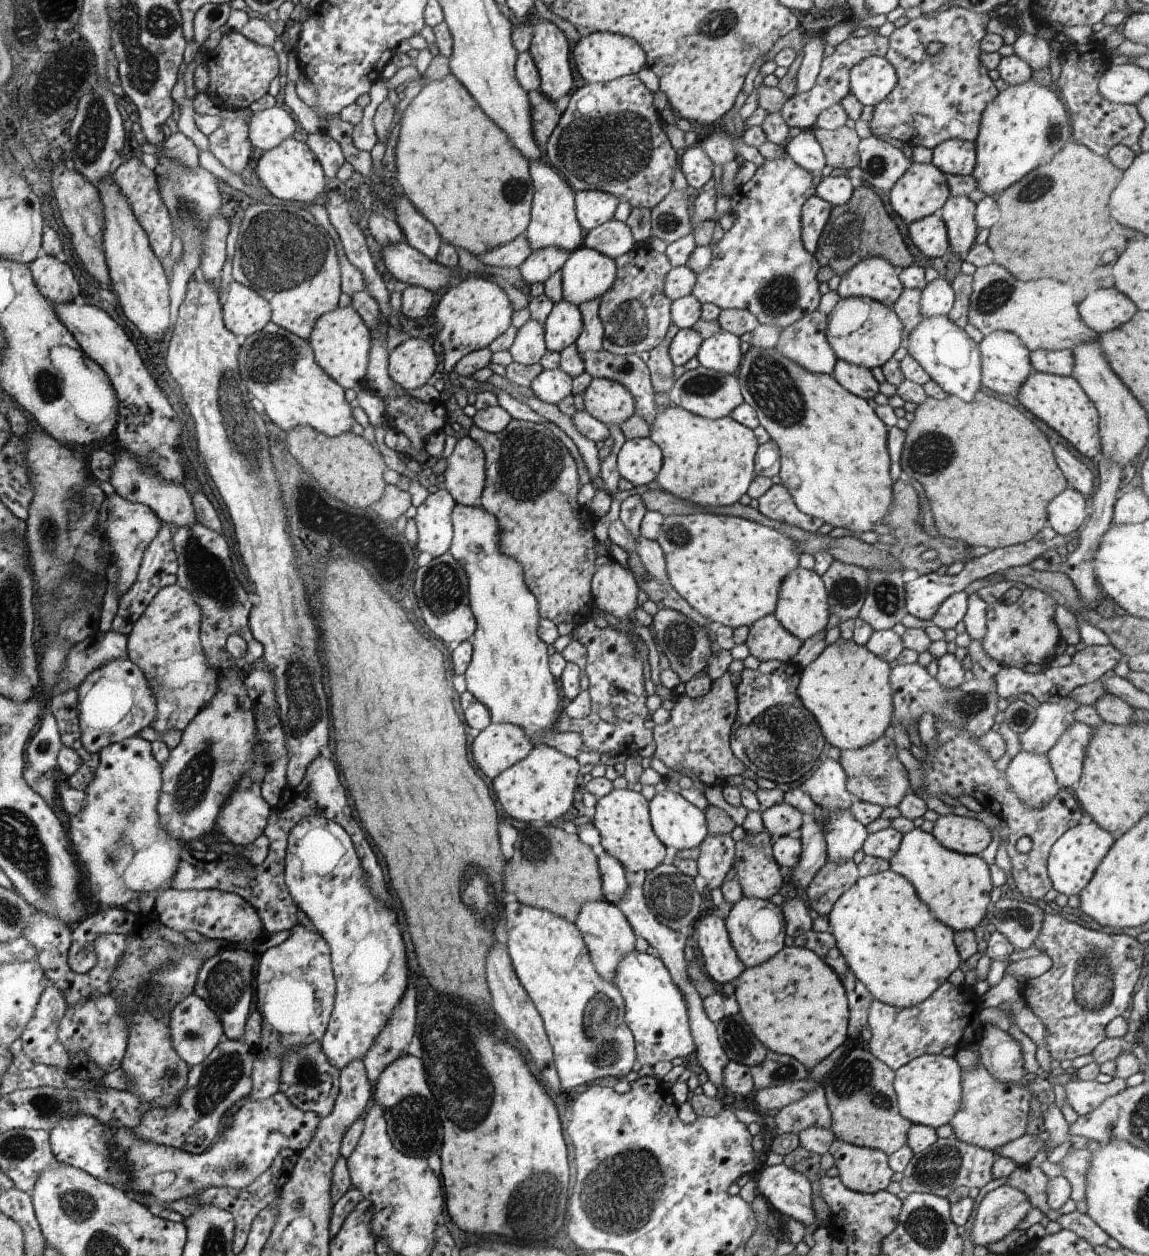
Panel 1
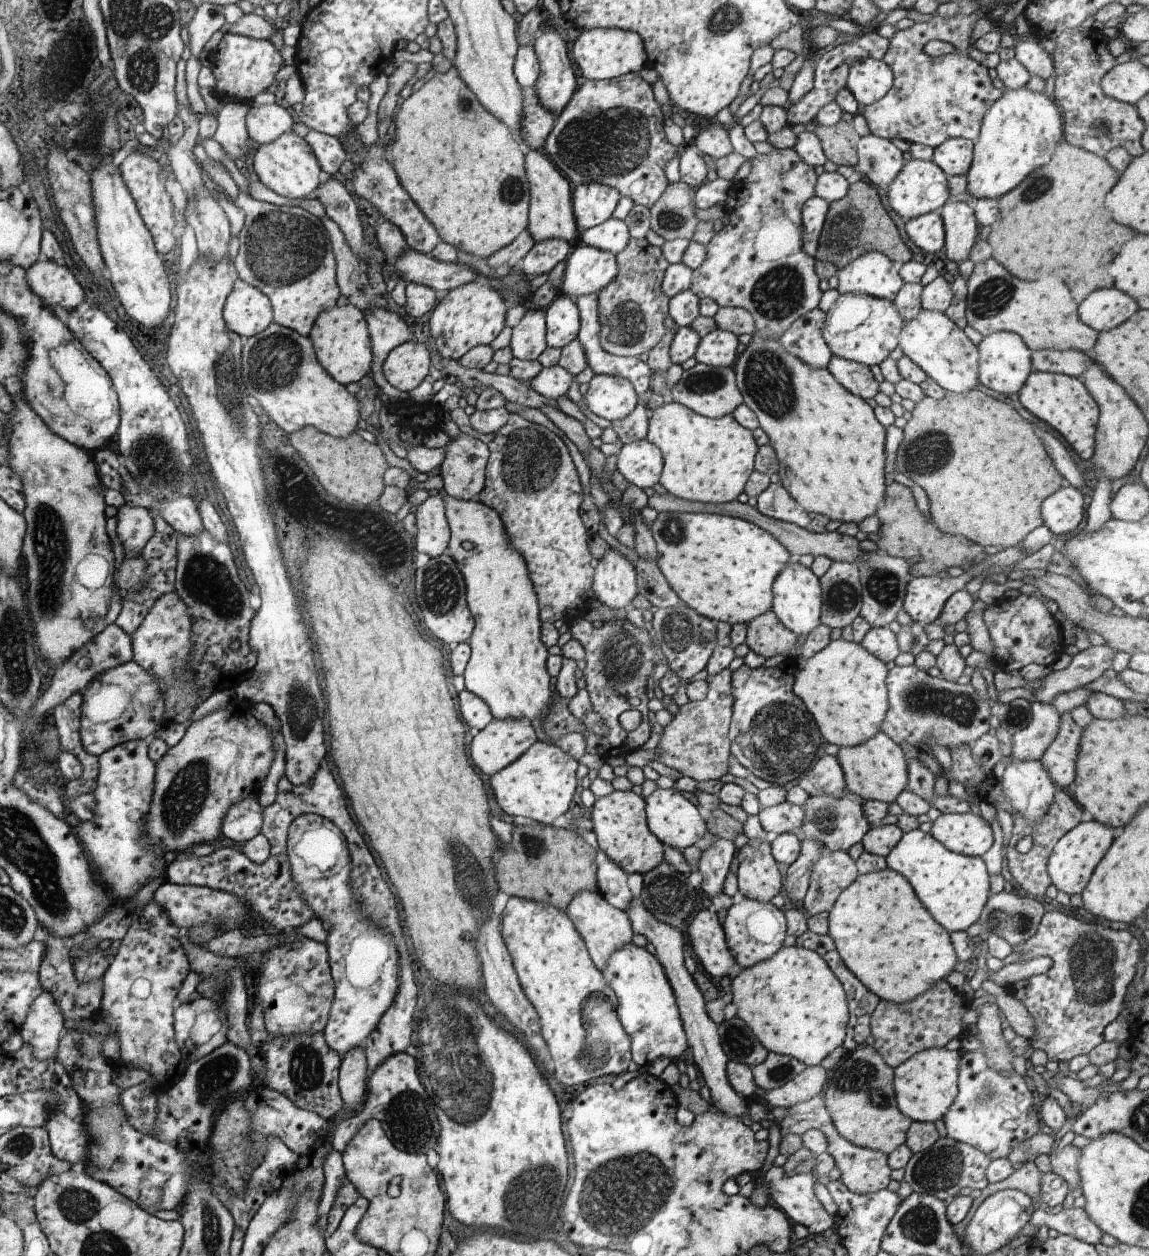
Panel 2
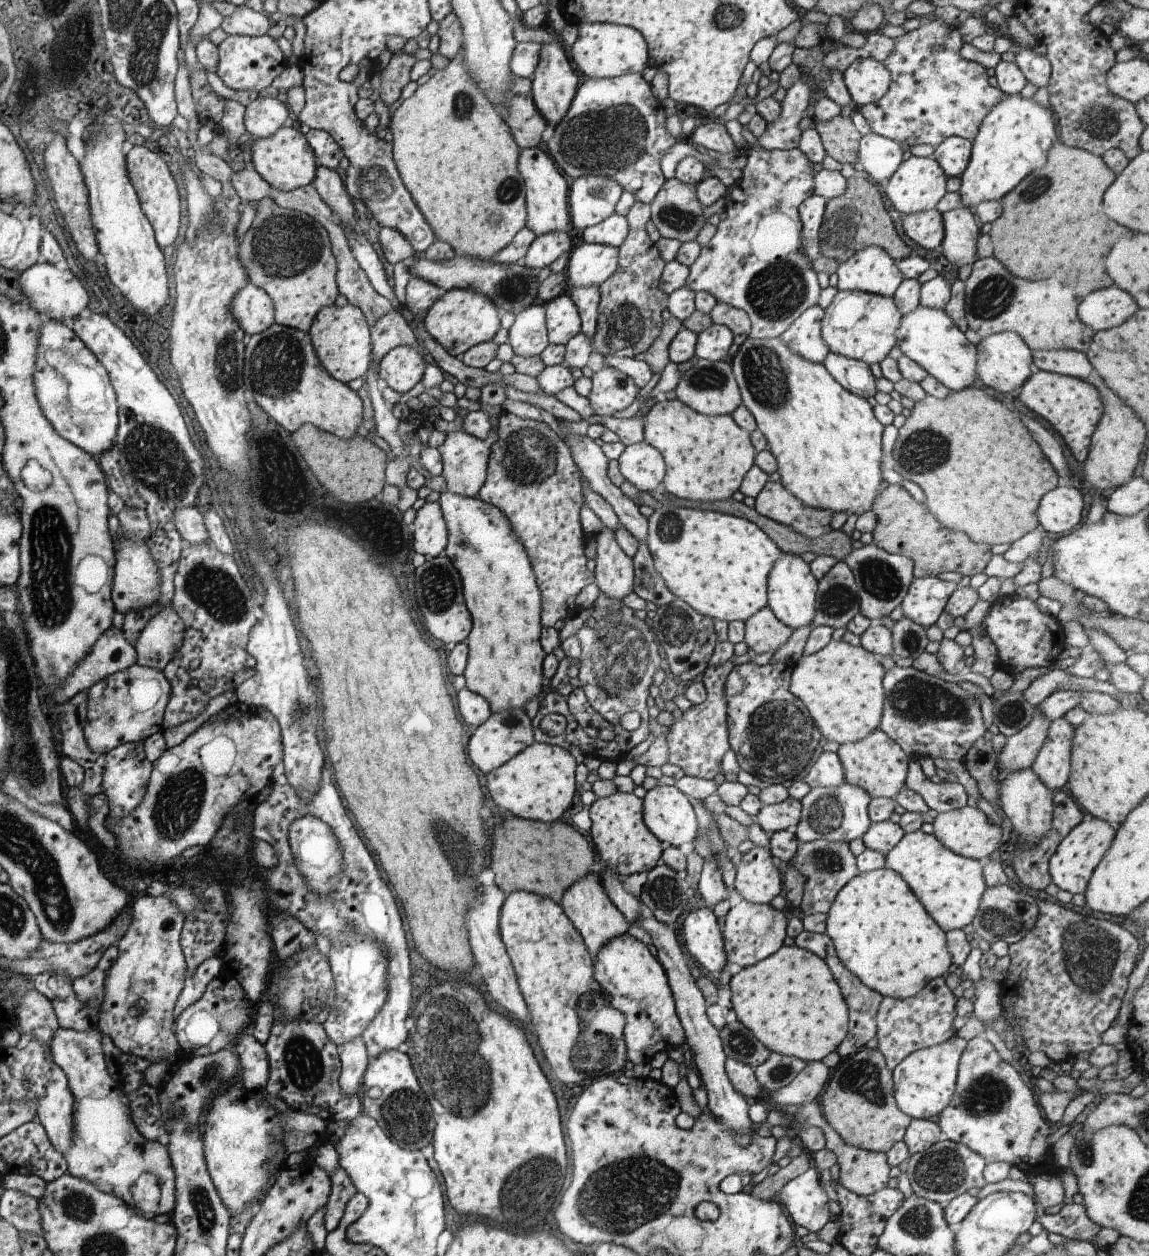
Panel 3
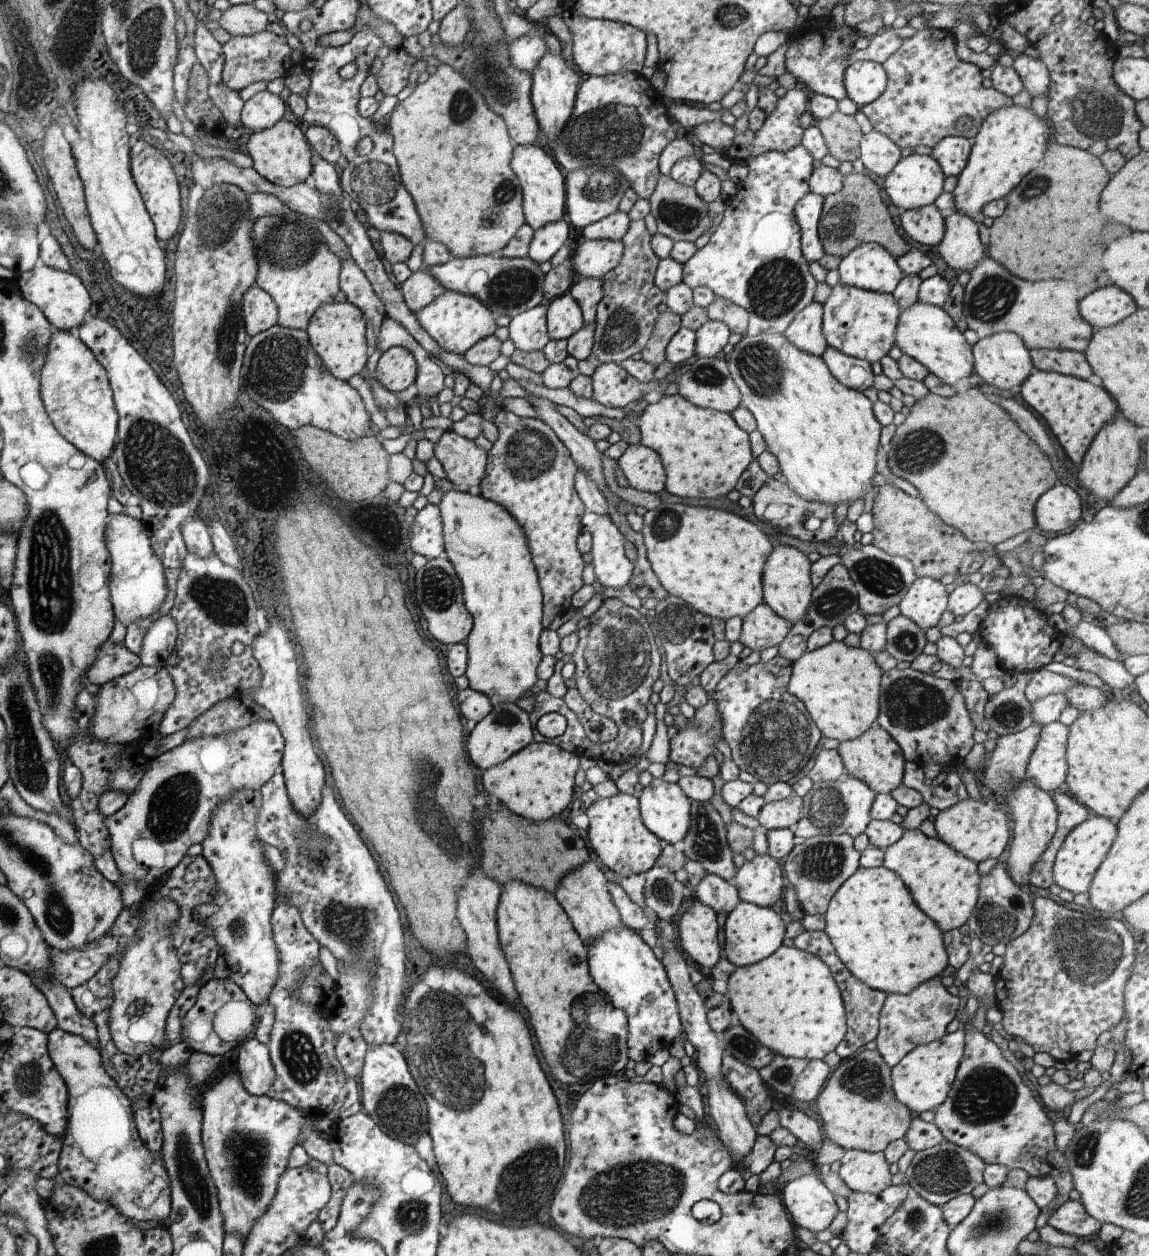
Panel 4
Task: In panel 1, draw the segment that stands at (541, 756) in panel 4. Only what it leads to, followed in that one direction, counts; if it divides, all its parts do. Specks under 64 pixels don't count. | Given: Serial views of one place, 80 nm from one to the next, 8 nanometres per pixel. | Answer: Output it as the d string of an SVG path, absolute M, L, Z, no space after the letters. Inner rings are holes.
M538 743L530 754L494 778L494 792L506 814L524 822L546 822L567 816L574 802L576 778L582 768L573 757L568 757L554 747Z

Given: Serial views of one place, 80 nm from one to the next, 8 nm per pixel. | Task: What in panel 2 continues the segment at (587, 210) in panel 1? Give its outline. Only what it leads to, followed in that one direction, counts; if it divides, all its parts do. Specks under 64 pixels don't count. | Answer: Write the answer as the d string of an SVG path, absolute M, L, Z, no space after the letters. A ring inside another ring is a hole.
M582 183L573 186L573 213L577 228L586 230L613 216L621 194L613 186L599 183Z

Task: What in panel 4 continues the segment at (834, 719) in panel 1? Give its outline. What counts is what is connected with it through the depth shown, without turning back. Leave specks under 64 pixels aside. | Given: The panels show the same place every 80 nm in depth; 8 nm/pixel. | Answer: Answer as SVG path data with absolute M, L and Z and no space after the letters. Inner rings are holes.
M833 640L819 649L806 651L793 662L787 689L806 705L822 735L842 742L858 738L876 725L882 675L875 654Z

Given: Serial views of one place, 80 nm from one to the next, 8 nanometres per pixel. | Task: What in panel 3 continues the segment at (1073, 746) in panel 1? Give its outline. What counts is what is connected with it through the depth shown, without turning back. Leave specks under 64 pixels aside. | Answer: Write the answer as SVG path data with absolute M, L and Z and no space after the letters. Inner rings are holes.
M1064 717L1053 720L1045 743L1030 765L1030 769L1051 791L1060 790L1068 782L1074 729Z

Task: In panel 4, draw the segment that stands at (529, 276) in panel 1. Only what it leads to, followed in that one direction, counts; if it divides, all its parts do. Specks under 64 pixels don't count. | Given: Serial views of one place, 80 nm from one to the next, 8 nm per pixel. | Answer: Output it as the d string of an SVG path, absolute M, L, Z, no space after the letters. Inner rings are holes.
M560 219L549 222L536 229L527 254L535 263L550 260L558 249L566 242L570 242L570 226L567 221Z

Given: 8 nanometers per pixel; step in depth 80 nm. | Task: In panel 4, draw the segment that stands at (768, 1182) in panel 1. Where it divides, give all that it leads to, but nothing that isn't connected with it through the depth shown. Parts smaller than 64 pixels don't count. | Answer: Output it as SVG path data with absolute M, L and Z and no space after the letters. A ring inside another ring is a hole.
M813 1174L791 1180L781 1187L780 1196L796 1228L801 1226L815 1233L826 1230L839 1212L835 1194Z

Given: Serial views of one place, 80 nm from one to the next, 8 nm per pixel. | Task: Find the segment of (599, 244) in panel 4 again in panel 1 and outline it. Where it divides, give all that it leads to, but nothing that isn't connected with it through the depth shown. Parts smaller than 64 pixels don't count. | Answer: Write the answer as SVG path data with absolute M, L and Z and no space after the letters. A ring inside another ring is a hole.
M586 246L569 254L561 268L563 299L578 305L599 299L617 277L617 264L612 257Z

